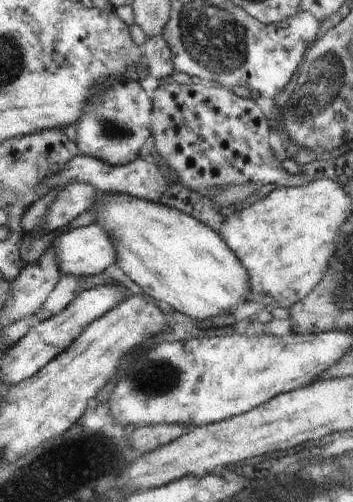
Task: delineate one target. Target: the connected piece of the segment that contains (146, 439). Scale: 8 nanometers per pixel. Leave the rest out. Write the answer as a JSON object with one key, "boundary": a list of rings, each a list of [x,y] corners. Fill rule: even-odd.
{"boundary":[[[181,423],[140,426],[132,432],[132,447],[141,454],[147,454],[177,440],[188,433],[192,425]]]}

